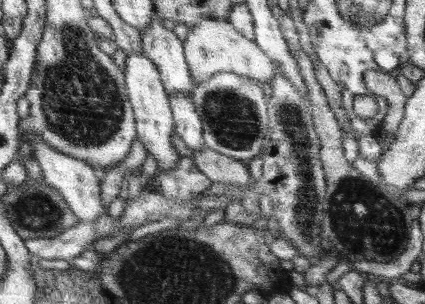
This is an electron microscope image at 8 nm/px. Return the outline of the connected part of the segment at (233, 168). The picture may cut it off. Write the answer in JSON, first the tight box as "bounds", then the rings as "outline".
{"bounds":[193,146,253,186],"outline":[[[207,146],[201,150],[193,150],[193,159],[198,169],[215,182],[244,186],[253,181],[248,163],[225,156]]]}

